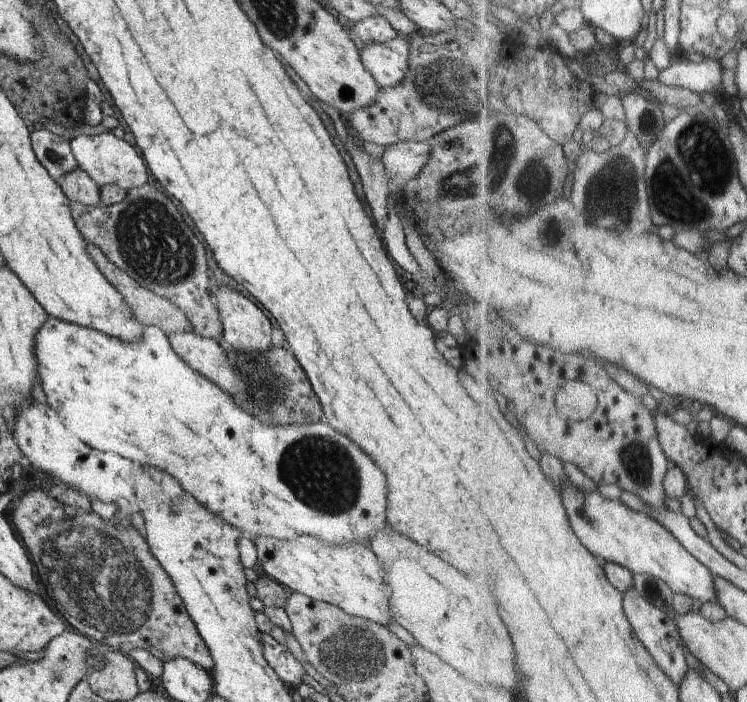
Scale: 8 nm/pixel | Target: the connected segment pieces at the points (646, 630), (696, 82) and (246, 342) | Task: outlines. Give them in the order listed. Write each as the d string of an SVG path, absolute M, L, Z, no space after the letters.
M635 586L630 588L625 595L627 596L625 599L626 612L634 625L635 633L646 643L652 654L656 656L656 660L664 666L664 670L676 680L676 684L681 686L691 668L688 654L686 654L684 646L680 644L683 634L677 620L670 618L668 612L662 610L660 606L652 604L648 598L644 598L644 594Z
M679 59L674 65L660 71L664 84L689 88L700 94L718 92L724 88L726 69L718 59L706 59L703 63Z
M211 285L209 293L223 326L224 340L230 347L234 348L241 356L250 354L250 352L266 352L270 348L272 324L270 324L268 316L254 302L240 292L230 290L228 286L220 286L220 288L214 286L212 288Z

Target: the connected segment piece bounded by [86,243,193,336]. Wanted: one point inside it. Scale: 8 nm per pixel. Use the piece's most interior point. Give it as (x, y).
(148, 308)

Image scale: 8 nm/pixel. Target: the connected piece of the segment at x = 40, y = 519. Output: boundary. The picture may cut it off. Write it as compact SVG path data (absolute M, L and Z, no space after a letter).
M32 488L20 499L20 503L16 506L16 510L12 513L12 522L14 526L18 529L28 552L30 552L30 560L35 565L35 571L38 576L40 576L40 584L44 588L44 596L48 596L48 604L50 606L56 606L56 610L62 614L62 618L72 626L76 628L78 632L81 632L84 636L94 638L96 644L100 644L100 648L110 648L114 651L121 652L122 654L129 655L132 650L136 648L144 648L146 652L150 652L152 656L159 658L162 663L166 660L172 660L172 658L188 658L192 660L194 664L200 667L204 667L207 671L211 671L212 666L214 666L214 659L204 642L204 639L198 634L196 625L192 622L180 595L176 592L176 587L174 586L172 580L170 580L170 575L162 568L158 559L151 553L148 543L142 537L142 535L134 528L130 522L126 522L122 525L117 525L116 516L110 518L110 520L104 520L98 516L98 513L90 510L90 512L84 512L84 510L77 510L74 514L72 510L72 516L64 514L63 505L54 498L52 493L44 492L41 488Z

